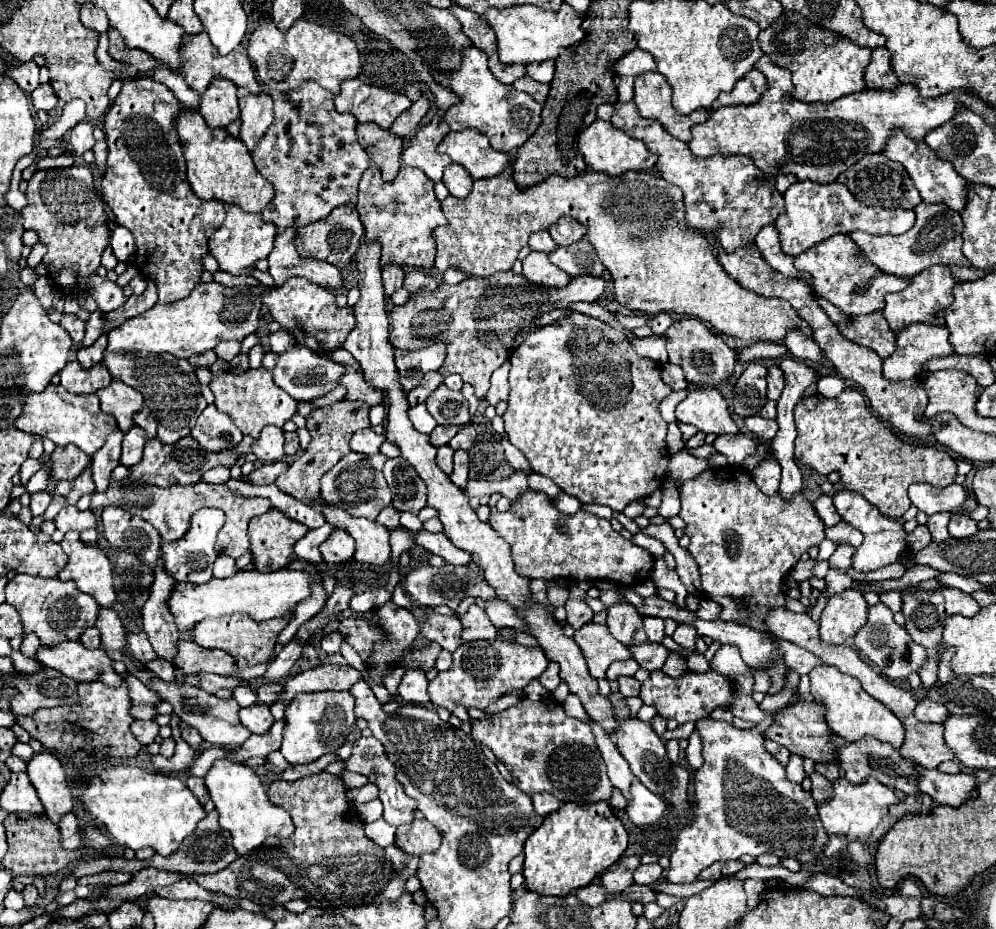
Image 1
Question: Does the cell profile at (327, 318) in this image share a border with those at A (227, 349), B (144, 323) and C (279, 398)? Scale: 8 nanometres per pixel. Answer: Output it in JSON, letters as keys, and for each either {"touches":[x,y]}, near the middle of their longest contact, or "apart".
{"A":"apart","B":{"touches":[260,299]},"C":"apart"}

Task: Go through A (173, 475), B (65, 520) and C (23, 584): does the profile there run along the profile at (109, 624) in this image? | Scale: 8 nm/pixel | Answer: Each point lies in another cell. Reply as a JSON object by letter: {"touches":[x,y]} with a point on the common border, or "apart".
{"A":"apart","B":"apart","C":{"touches":[98,616]}}

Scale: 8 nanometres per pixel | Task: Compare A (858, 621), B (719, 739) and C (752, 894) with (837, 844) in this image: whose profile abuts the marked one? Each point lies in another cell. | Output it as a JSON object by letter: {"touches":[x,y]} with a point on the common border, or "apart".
{"A":"apart","B":{"touches":[824,829]},"C":"apart"}

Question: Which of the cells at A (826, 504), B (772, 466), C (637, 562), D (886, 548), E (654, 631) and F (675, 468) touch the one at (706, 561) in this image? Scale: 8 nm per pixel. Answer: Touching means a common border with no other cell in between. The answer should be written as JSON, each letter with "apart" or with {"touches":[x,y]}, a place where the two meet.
{"A":{"touches":[818,516]},"B":{"touches":[759,488]},"C":"apart","D":"apart","E":"apart","F":{"touches":[697,476]}}

